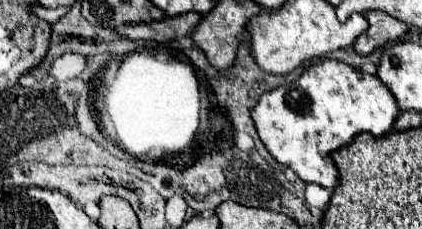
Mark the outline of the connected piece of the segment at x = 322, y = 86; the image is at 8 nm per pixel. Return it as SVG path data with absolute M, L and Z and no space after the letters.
M327 59L309 67L297 81L281 85L269 93L263 93L255 109L251 109L257 133L269 153L289 169L293 169L305 183L317 183L327 189L335 189L339 183L339 171L335 169L335 161L329 157L333 151L349 145L361 133L387 135L393 131L395 121L399 117L399 105L393 93L379 81L379 77L367 75L343 61Z

